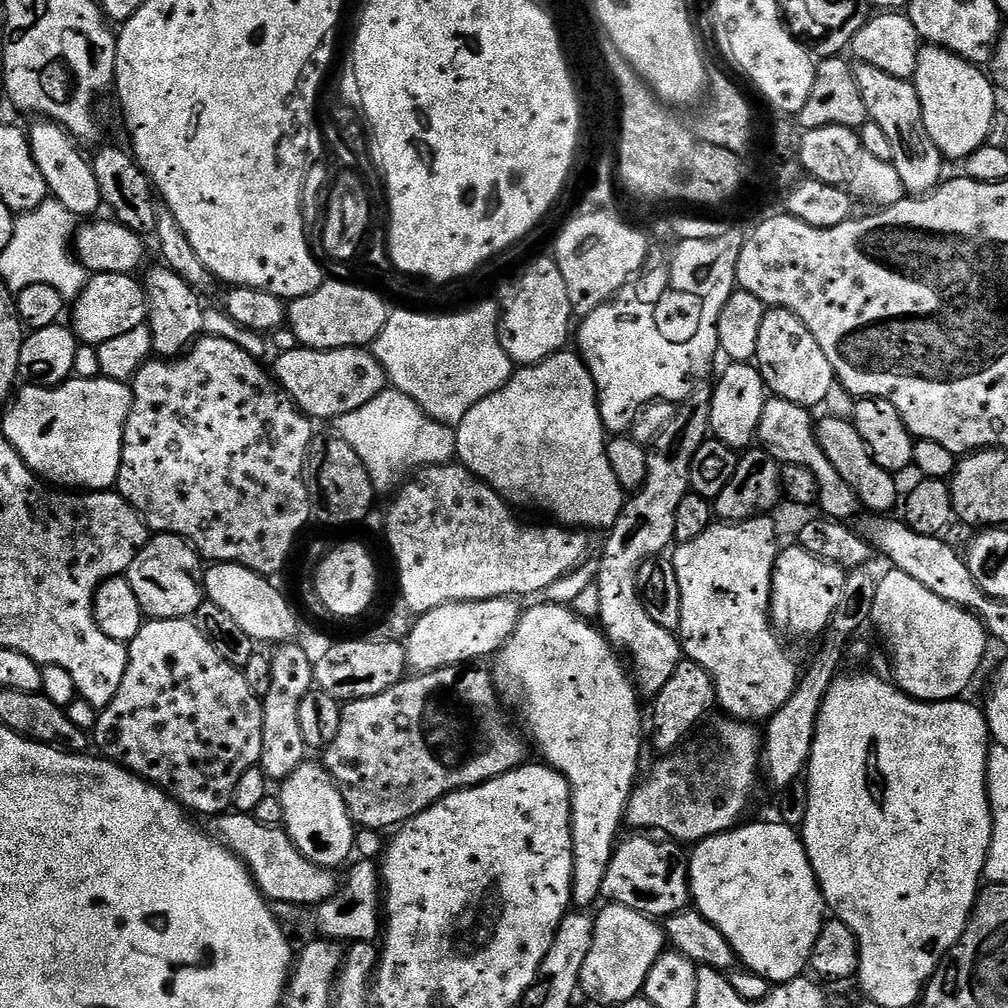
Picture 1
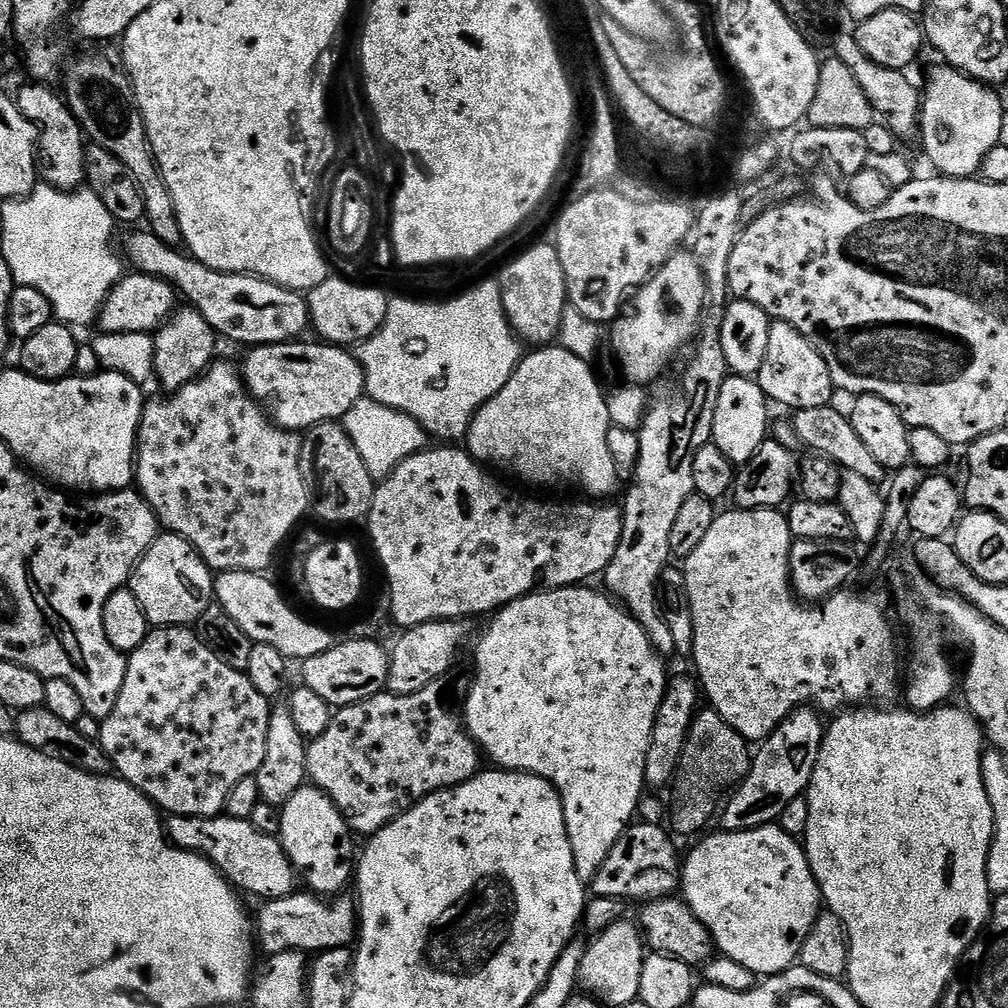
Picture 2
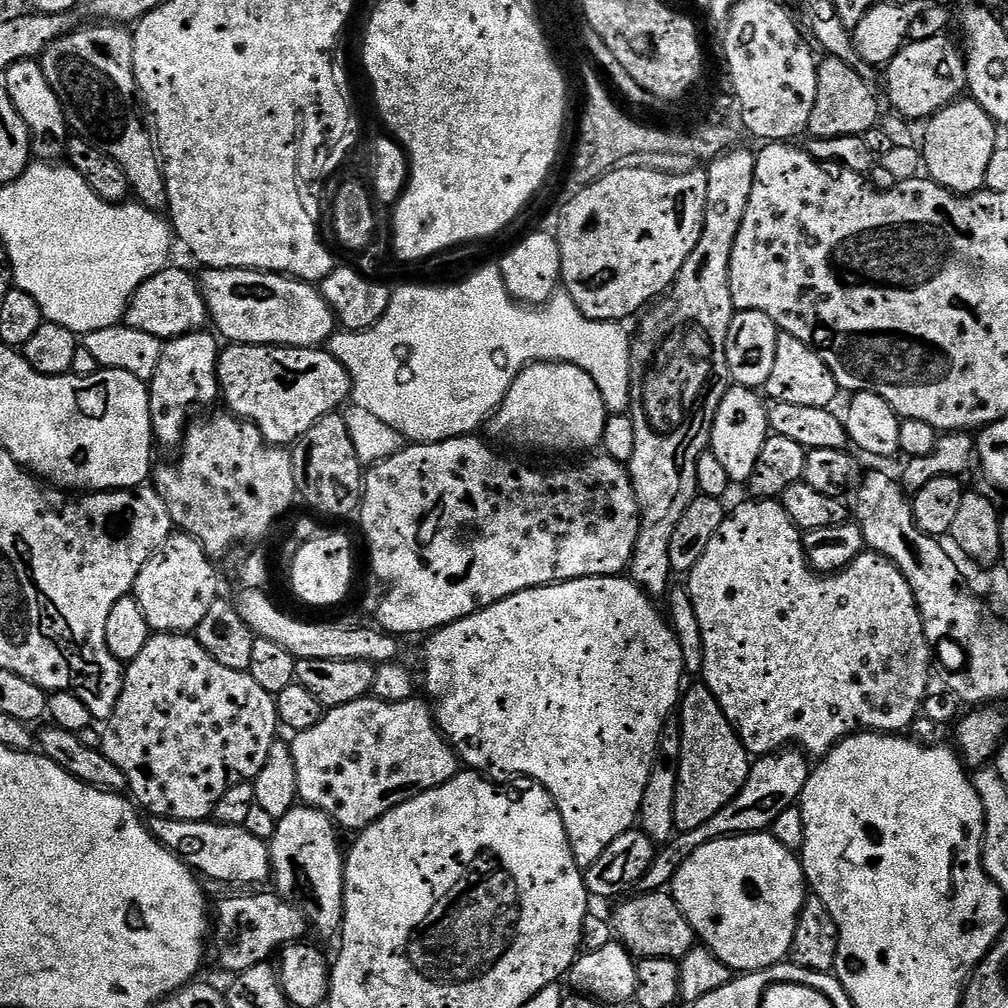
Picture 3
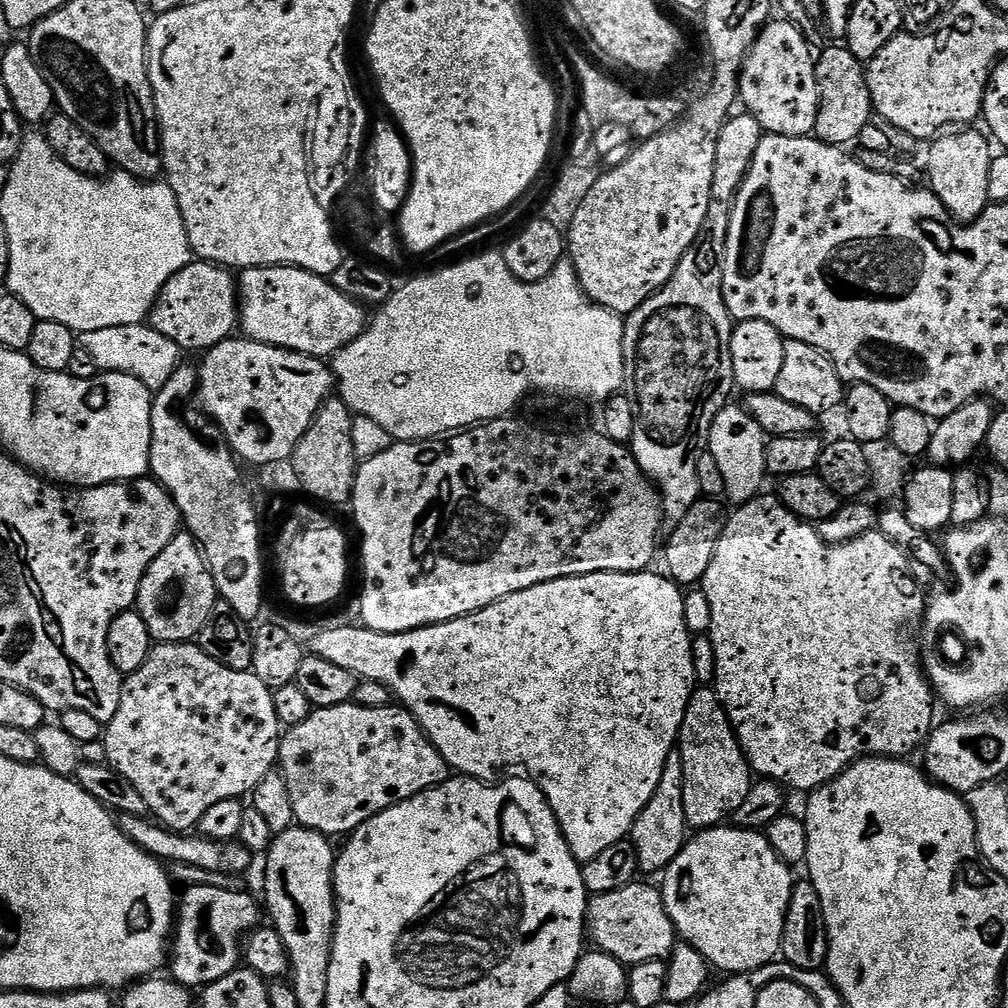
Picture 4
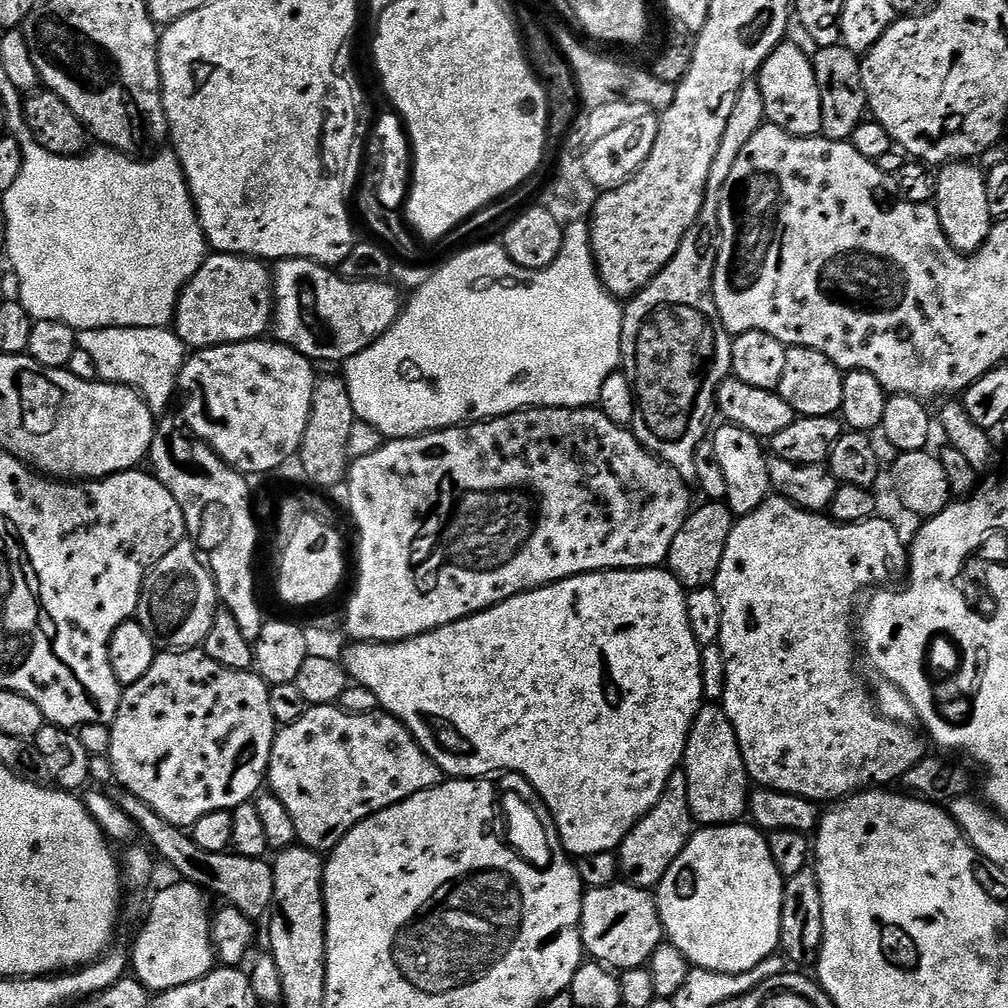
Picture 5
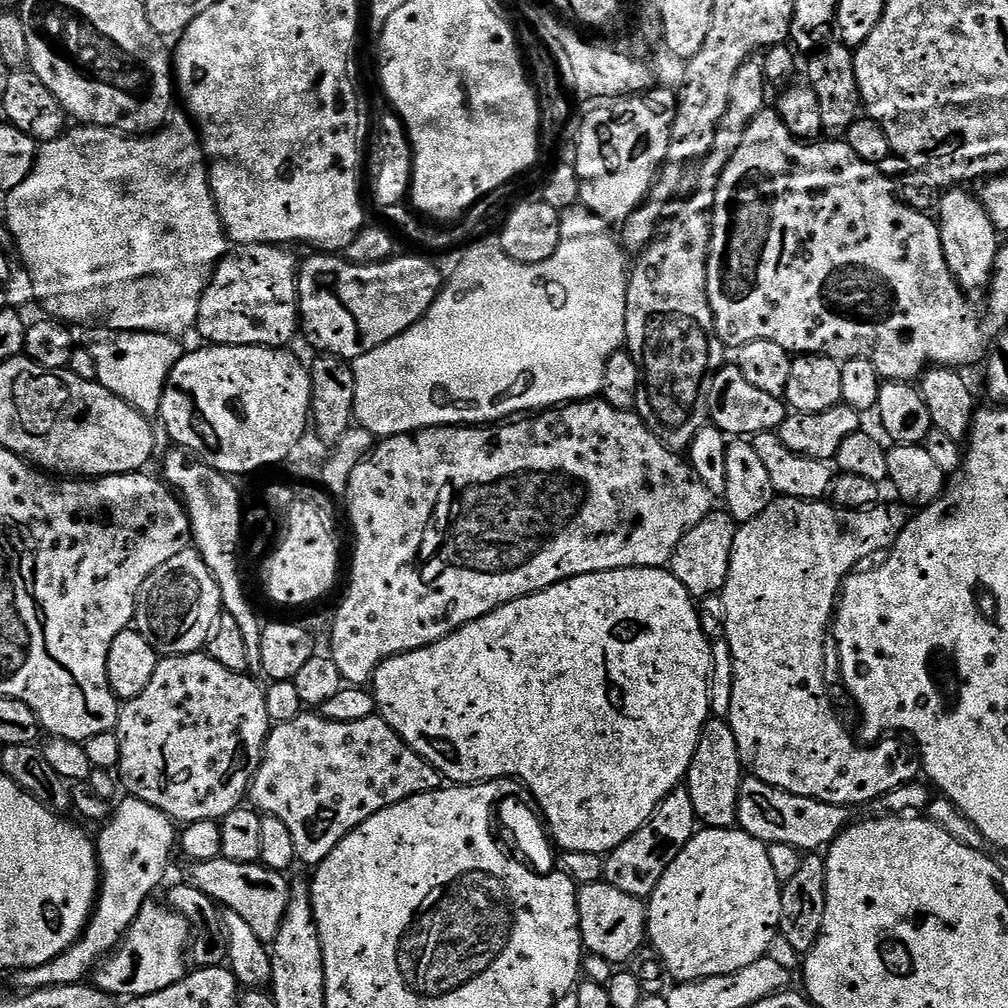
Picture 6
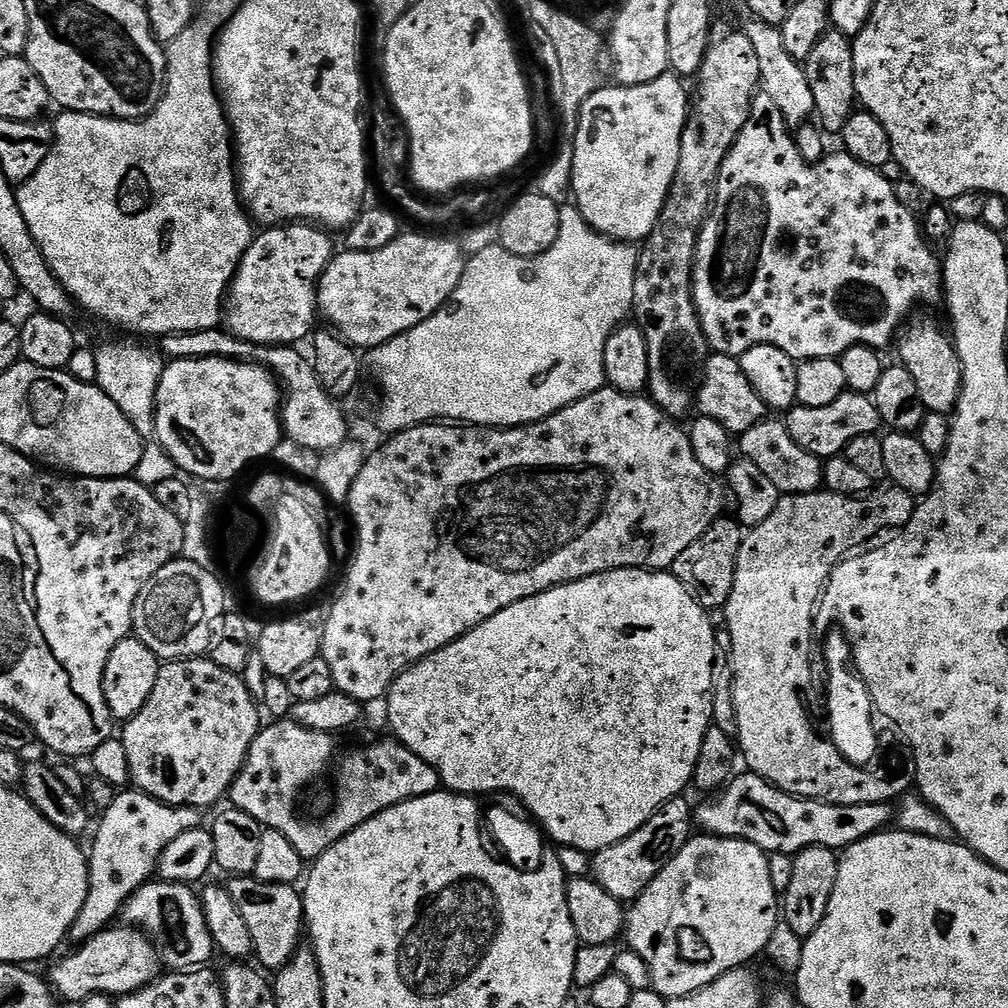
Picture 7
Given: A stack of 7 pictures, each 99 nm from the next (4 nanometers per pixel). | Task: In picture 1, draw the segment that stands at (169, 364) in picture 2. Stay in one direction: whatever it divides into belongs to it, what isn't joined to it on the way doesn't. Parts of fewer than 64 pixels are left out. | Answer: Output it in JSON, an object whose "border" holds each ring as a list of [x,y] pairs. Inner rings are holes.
{"border":[[[156,262],[156,265],[150,268],[143,273],[142,283],[148,296],[146,326],[152,335],[153,353],[160,358],[183,356],[204,332],[206,308],[205,305],[200,305],[201,293],[191,288],[182,278],[178,278],[178,274],[174,274],[174,270],[170,270],[163,263]]]}

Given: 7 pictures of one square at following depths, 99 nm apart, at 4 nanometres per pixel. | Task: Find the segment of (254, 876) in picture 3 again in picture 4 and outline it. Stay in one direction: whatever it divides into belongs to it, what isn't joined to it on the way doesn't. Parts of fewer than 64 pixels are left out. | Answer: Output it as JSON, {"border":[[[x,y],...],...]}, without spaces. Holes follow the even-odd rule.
{"border":[[[119,813],[118,823],[120,829],[146,854],[154,859],[172,864],[189,864],[192,868],[201,868],[204,872],[229,872],[236,876],[251,866],[254,860],[253,853],[248,852],[239,842],[220,844],[217,840],[208,840],[199,834],[185,834],[173,832],[171,828],[165,828],[159,823],[153,822],[148,816],[135,816],[134,814]]]}

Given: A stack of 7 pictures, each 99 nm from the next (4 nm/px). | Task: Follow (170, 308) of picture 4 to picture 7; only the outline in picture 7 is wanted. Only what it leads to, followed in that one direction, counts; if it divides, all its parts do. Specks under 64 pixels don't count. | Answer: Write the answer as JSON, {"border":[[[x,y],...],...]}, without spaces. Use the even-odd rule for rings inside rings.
{"border":[[[293,222],[287,226],[268,226],[265,227],[261,232],[264,233],[262,233],[261,236],[259,233],[259,235],[253,239],[250,250],[248,250],[242,258],[242,262],[236,271],[236,277],[232,280],[232,287],[228,290],[228,295],[226,297],[226,307],[224,310],[226,328],[227,331],[231,332],[232,335],[239,338],[239,340],[245,340],[251,344],[267,344],[269,346],[296,346],[301,343],[299,340],[306,339],[305,341],[307,341],[309,337],[313,335],[314,329],[317,327],[317,325],[315,326],[316,320],[318,321],[316,288],[320,285],[322,274],[326,270],[330,261],[332,261],[332,257],[334,255],[334,249],[332,249],[332,240],[330,237],[328,237],[331,235],[329,235],[329,233],[325,231],[323,227],[313,226],[308,222]]]}

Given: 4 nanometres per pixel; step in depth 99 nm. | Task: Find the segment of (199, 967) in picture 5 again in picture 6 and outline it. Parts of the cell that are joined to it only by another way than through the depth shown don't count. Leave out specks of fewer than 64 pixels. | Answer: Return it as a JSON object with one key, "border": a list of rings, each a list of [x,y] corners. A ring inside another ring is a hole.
{"border":[[[155,899],[144,903],[142,910],[138,910],[138,918],[134,918],[130,930],[126,930],[120,939],[120,944],[96,966],[95,984],[113,998],[158,994],[158,990],[174,986],[189,971],[186,953],[190,948],[190,929],[186,918],[168,907],[167,903],[156,903]]]}

